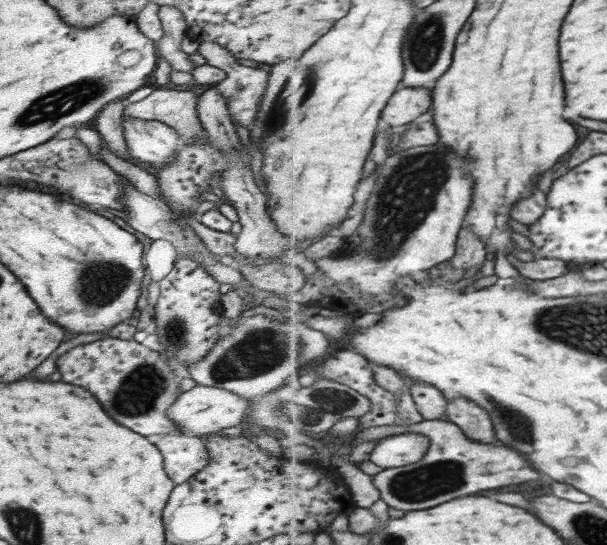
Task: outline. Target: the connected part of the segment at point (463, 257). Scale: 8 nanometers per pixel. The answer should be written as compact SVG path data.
M463 224L462 230L460 230L457 251L451 259L454 268L470 270L470 268L486 262L486 254L489 251L484 246L485 242L480 240L480 236L474 234L468 227Z

